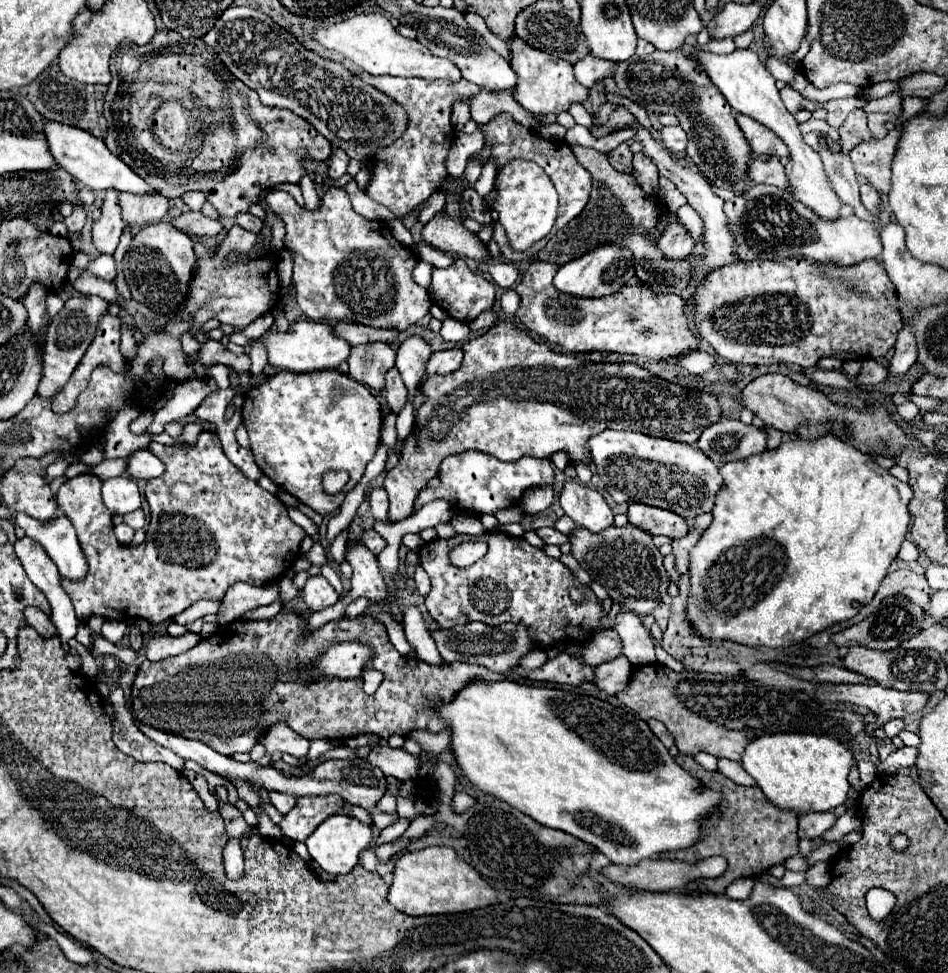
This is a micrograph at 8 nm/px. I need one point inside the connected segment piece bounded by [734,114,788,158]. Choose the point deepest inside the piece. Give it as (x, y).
(762, 140)

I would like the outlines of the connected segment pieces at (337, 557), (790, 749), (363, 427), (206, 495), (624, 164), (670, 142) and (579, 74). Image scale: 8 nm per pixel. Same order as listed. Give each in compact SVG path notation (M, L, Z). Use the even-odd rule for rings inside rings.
M344 530L334 542L332 542L332 546L330 546L330 558L336 562L336 564L340 564L342 560L344 560L344 542L346 542L346 536L348 534L348 530Z
M772 734L748 744L740 764L762 788L764 796L782 810L796 814L826 812L848 802L848 772L852 752L828 736L816 734Z
M282 370L270 376L264 384L250 388L244 394L242 406L242 424L250 436L250 450L258 468L282 490L290 492L294 498L310 506L322 516L336 512L348 494L348 490L360 480L366 464L374 458L380 446L380 428L382 428L382 412L380 402L374 394L360 382L338 370L320 370L308 374L296 374ZM328 470L344 470L350 474L348 484L338 494L328 494L322 486L322 478Z
M208 430L200 432L194 446L182 446L182 444L178 444L178 446L162 446L162 444L152 442L148 448L150 448L156 456L160 456L160 460L166 464L166 472L164 472L160 478L148 480L148 486L146 486L146 492L144 492L144 494L146 494L146 500L148 500L148 504L150 504L150 530L146 532L146 540L144 540L142 544L138 544L138 546L124 546L124 544L120 544L118 538L114 536L112 514L108 512L108 508L106 508L104 502L102 502L102 496L100 496L100 478L98 478L98 476L88 474L88 472L86 472L86 474L80 474L80 476L76 476L76 478L66 480L66 482L60 486L60 490L58 490L58 506L60 506L60 510L64 512L64 516L66 516L66 518L74 524L74 528L78 530L78 542L80 542L80 546L82 546L82 552L84 552L84 556L86 556L86 560L88 560L88 574L84 576L84 580L66 580L66 578L60 580L64 592L70 596L70 600L72 600L72 604L74 604L74 608L76 608L76 616L78 616L78 622L80 622L80 624L86 624L92 616L100 616L100 618L104 618L104 620L122 620L122 622L130 622L130 620L134 620L134 618L144 618L144 620L148 620L150 624L156 626L156 624L162 624L162 622L174 618L176 614L184 612L188 606L192 606L192 604L198 602L198 600L222 600L224 594L226 594L226 590L228 590L232 584L236 584L236 582L248 582L248 584L252 584L252 586L270 584L272 580L278 580L282 574L286 574L286 572L296 564L296 560L298 560L298 556L300 556L300 554L298 554L298 552L300 552L300 542L302 542L302 538L306 536L306 532L304 532L298 524L294 524L294 522L288 518L286 508L284 508L284 504L282 504L278 498L274 498L270 492L266 492L264 488L260 488L258 482L248 480L248 478L226 458L226 454L222 452L222 446L220 446L220 440L218 440L218 434L216 434L216 432L208 432Z
M622 142L618 148L608 152L608 160L612 160L612 166L620 172L632 172L632 152L628 142Z
M664 126L660 130L660 134L662 134L662 140L668 150L672 150L676 154L684 154L686 144L688 144L688 136L682 130L682 126Z
M586 54L578 62L574 62L574 76L576 76L576 80L582 86L592 88L596 80L610 78L612 76L612 68L614 68L612 62L602 60L602 58L596 58L592 54Z

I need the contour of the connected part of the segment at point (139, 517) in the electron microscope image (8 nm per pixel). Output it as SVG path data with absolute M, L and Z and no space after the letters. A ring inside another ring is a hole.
M134 510L134 512L126 514L126 516L124 516L124 522L126 522L128 526L132 526L134 530L142 528L142 526L144 526L146 522L144 510Z

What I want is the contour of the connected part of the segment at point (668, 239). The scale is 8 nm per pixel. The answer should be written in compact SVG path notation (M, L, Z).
M676 220L676 224L672 224L668 232L664 232L664 238L658 240L658 248L668 260L684 260L686 256L690 256L694 248L694 240L686 234L682 224Z

